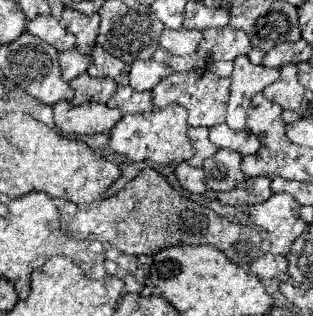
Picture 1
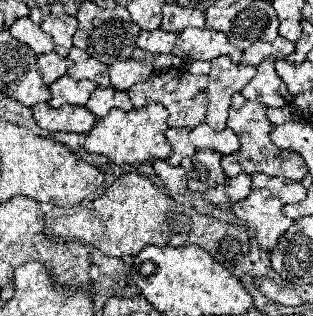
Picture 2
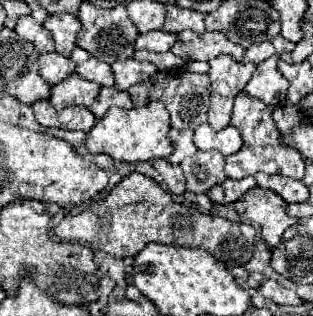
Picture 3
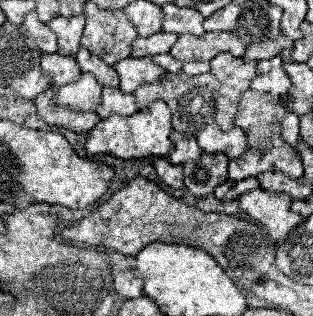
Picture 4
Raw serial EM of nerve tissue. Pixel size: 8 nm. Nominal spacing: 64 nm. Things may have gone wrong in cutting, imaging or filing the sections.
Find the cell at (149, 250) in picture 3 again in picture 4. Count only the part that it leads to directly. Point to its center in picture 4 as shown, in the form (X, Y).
(188, 285)

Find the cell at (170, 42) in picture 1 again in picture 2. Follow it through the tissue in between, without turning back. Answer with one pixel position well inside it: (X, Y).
(158, 42)

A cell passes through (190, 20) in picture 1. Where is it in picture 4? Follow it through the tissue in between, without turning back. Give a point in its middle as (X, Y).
(177, 20)

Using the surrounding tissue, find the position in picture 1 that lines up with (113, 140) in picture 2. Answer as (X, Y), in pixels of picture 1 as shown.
(134, 139)

